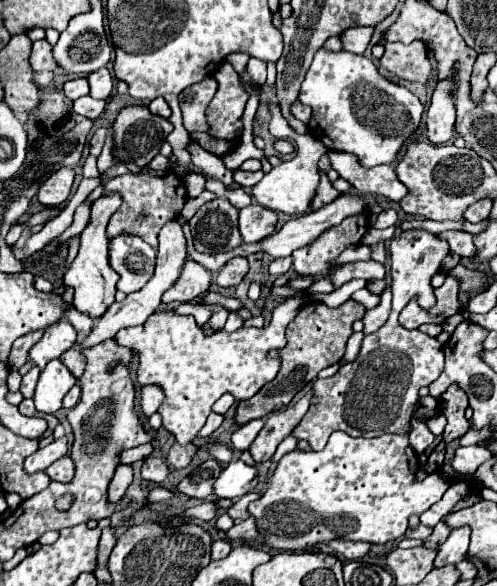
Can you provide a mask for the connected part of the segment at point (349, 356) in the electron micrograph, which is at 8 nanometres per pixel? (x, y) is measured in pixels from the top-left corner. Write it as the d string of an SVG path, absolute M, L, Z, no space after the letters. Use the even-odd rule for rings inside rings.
M354 336L348 340L348 346L346 346L346 354L344 354L344 358L340 360L342 364L344 364L344 362L350 362L350 360L354 360L354 358L358 356L358 350L360 350L360 342L362 342L362 338L354 338Z

